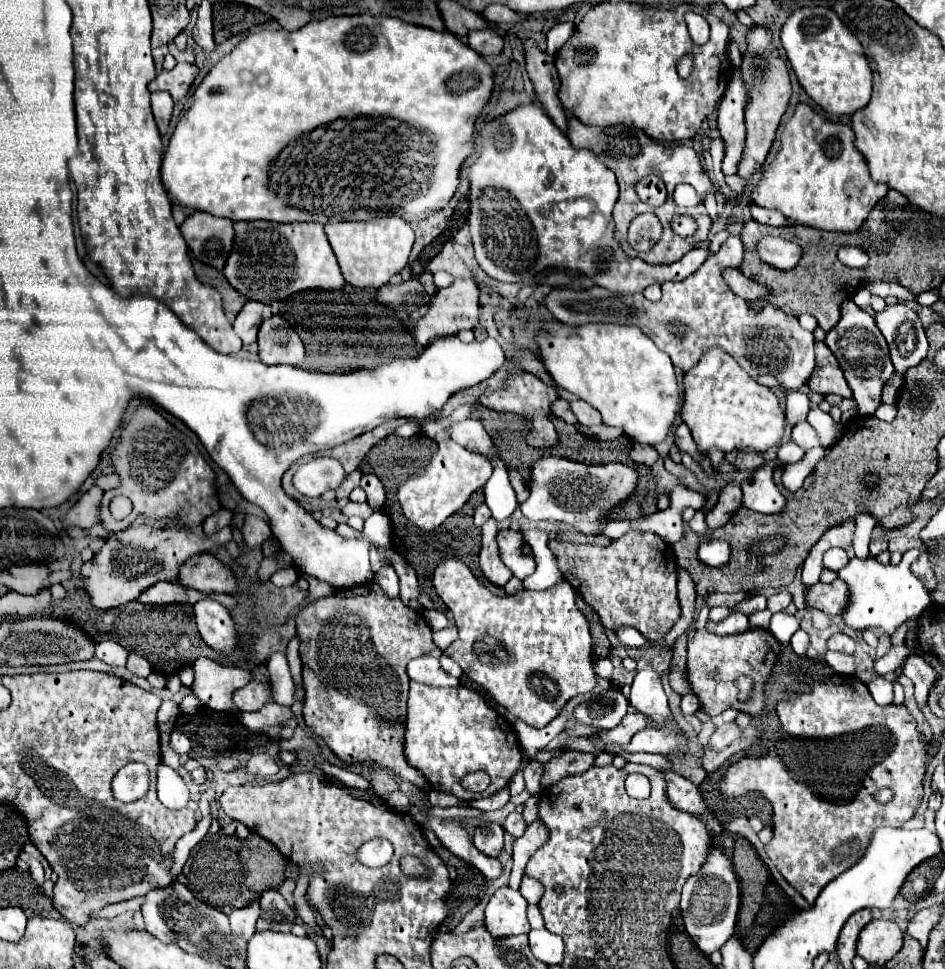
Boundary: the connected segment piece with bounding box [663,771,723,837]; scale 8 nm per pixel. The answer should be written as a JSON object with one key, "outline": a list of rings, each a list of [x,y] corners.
{"outline":[[[663,771],[663,777],[667,779],[667,797],[671,799],[671,803],[675,803],[679,811],[687,811],[689,815],[697,815],[699,819],[703,819],[703,823],[707,823],[707,831],[719,837],[723,833],[723,827],[715,817],[711,817],[699,789],[673,771]]]}

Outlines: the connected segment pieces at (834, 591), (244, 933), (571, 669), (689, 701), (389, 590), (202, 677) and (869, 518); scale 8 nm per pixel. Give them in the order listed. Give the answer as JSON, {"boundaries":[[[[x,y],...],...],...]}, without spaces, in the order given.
{"boundaries":[[[[835,579],[833,583],[817,583],[815,587],[805,589],[805,603],[811,609],[821,609],[829,615],[841,615],[847,603],[847,585],[843,579]]],[[[255,899],[253,903],[249,903],[243,909],[235,909],[231,911],[229,919],[231,919],[231,929],[235,931],[235,935],[241,935],[245,939],[251,939],[251,935],[255,933],[255,923],[259,917],[259,901]]],[[[445,559],[435,567],[433,585],[443,603],[451,609],[459,637],[443,651],[455,659],[463,673],[467,673],[477,685],[481,685],[499,705],[503,705],[515,719],[523,719],[531,727],[545,727],[559,715],[563,705],[579,695],[589,693],[595,687],[591,635],[585,615],[575,605],[575,589],[567,581],[545,591],[519,591],[515,595],[497,597],[485,589],[471,569],[457,559]]],[[[683,695],[681,697],[681,711],[693,715],[695,711],[699,711],[699,701],[695,695]]],[[[383,567],[379,573],[375,573],[375,581],[381,585],[381,589],[385,589],[385,593],[389,597],[397,597],[399,593],[399,579],[393,567]]],[[[197,659],[193,669],[195,683],[191,685],[191,695],[195,695],[203,705],[219,711],[229,711],[233,693],[251,681],[247,669],[223,667],[209,659]]],[[[861,511],[855,519],[855,535],[853,535],[853,549],[855,555],[867,557],[869,555],[869,541],[871,541],[871,531],[877,525],[875,517],[869,511]]]]}

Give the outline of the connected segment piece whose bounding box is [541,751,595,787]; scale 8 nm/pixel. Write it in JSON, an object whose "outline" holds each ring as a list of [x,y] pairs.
{"outline":[[[565,751],[559,757],[553,757],[549,763],[545,763],[545,773],[541,777],[543,787],[551,787],[551,783],[557,783],[559,779],[575,773],[583,773],[593,765],[591,753],[579,753],[579,751]]]}

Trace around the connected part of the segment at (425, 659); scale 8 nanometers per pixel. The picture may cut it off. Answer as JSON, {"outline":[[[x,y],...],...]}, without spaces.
{"outline":[[[423,655],[413,659],[407,665],[407,673],[413,681],[425,683],[425,685],[435,685],[435,687],[451,687],[451,685],[459,685],[459,681],[451,675],[447,675],[441,665],[439,659],[431,657],[431,655]]]}

